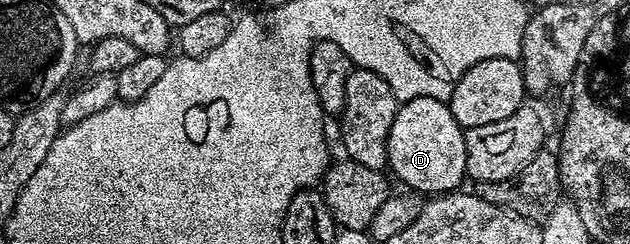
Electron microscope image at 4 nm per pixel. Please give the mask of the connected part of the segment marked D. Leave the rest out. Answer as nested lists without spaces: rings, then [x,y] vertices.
[[[414,98],[402,103],[389,132],[387,166],[409,189],[420,190],[423,196],[442,196],[458,191],[467,178],[465,130],[453,116],[450,105],[436,98]]]

